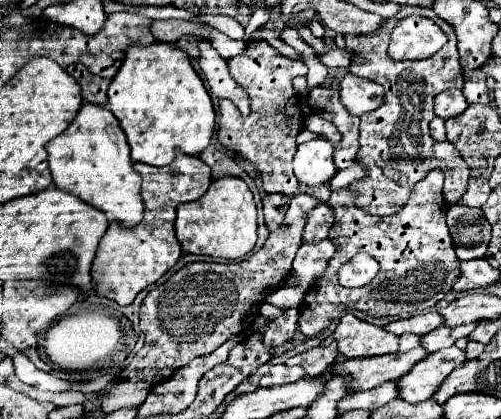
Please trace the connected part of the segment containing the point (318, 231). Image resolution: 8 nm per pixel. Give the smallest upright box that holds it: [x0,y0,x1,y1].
[303,204,331,244]

